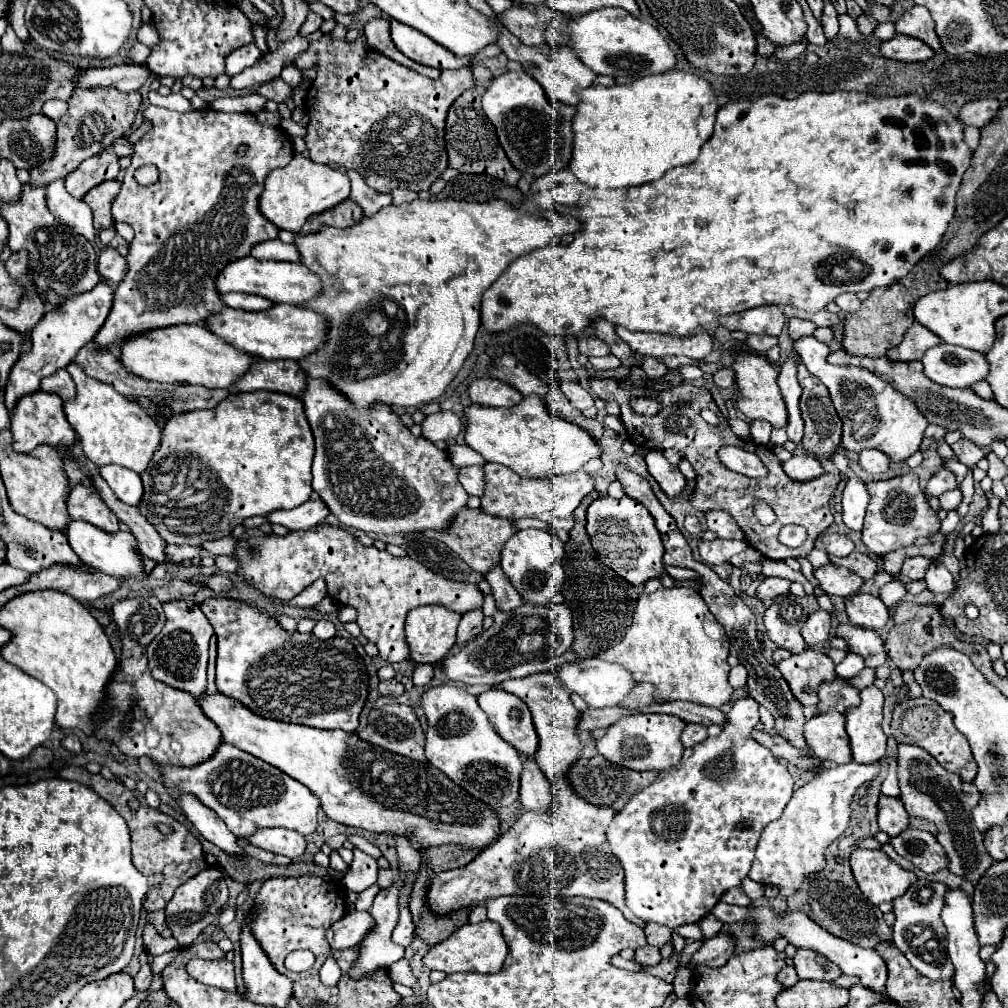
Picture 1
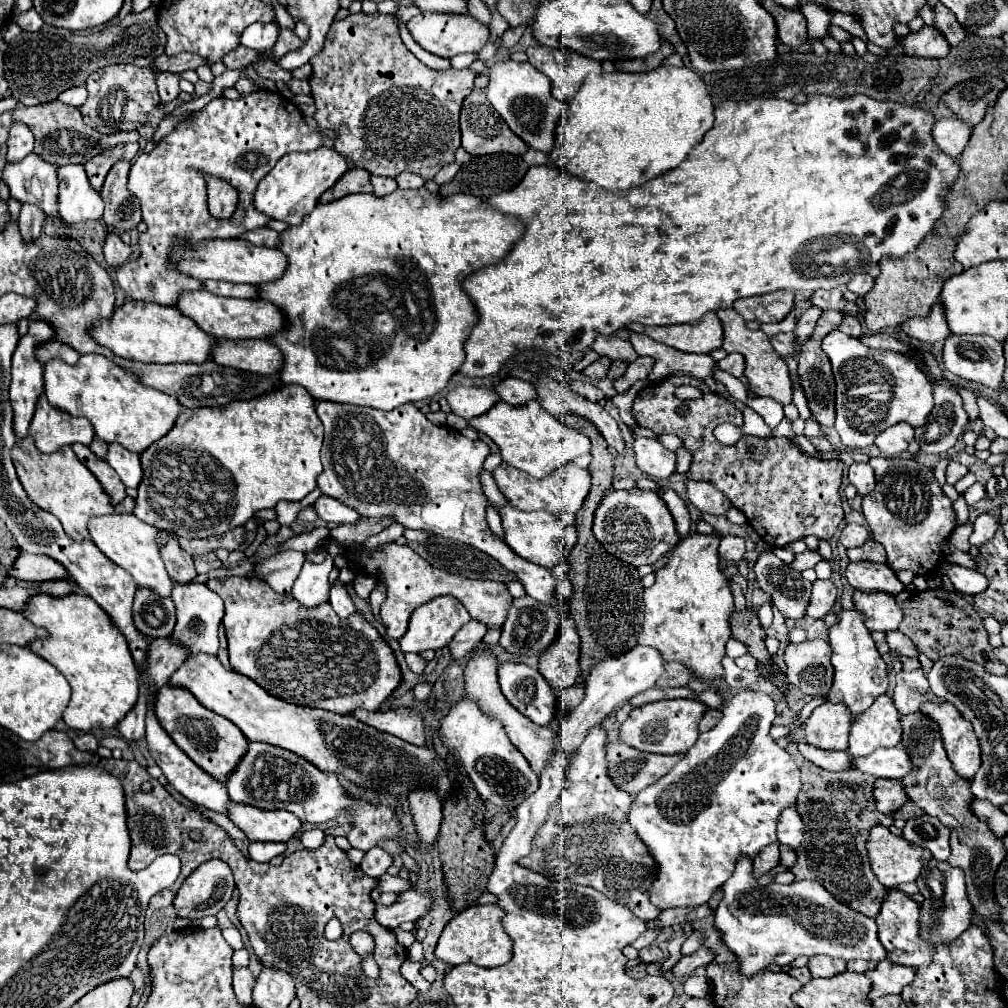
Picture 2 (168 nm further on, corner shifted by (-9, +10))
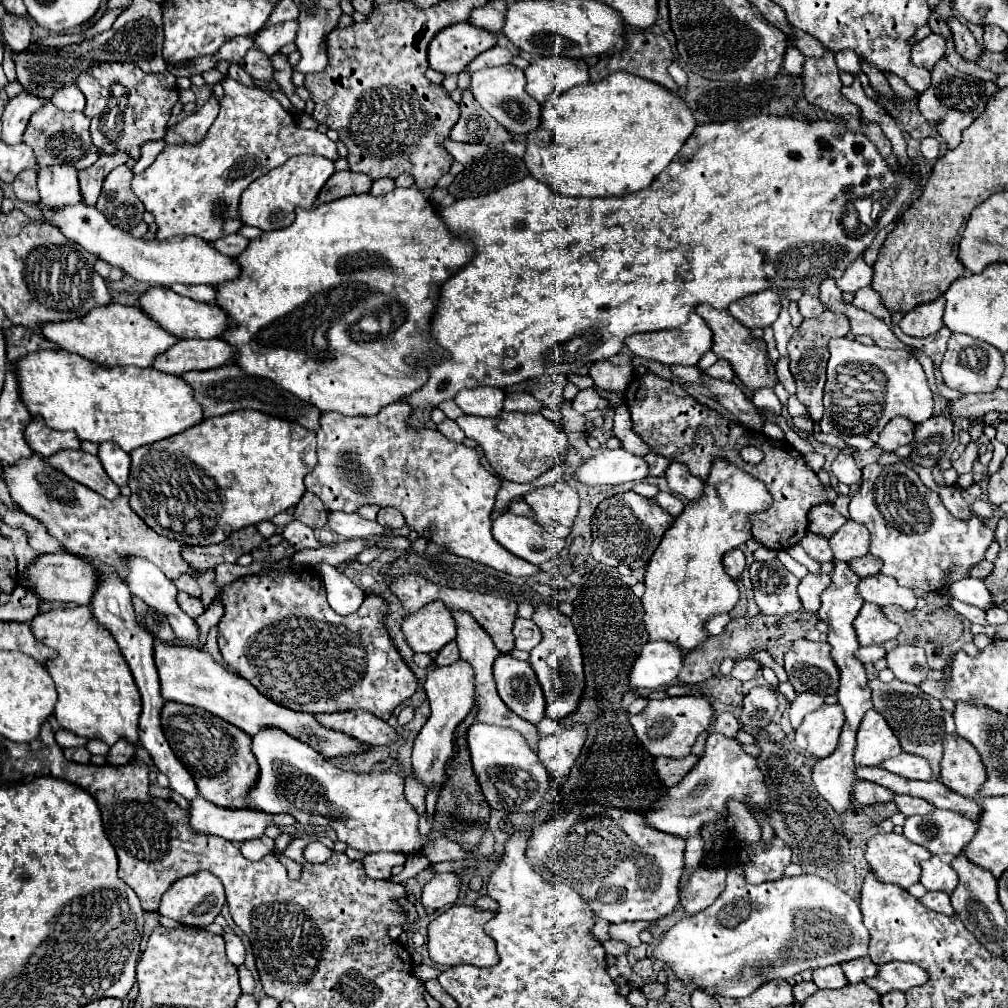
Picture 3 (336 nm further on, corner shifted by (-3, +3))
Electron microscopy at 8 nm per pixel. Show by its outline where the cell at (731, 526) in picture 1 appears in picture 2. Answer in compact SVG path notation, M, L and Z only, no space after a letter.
M687 481L687 497L701 513L709 515L725 515L731 507L729 499L709 481Z

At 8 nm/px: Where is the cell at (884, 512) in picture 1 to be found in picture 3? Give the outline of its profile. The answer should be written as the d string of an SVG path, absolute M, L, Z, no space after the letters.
M869 464L863 466L863 482L849 504L849 514L855 522L861 522L871 532L871 546L869 552L883 560L881 572L893 576L899 586L921 590L921 592L935 592L941 588L941 578L949 576L951 582L967 578L969 568L983 560L985 550L993 542L993 530L981 522L981 518L973 516L967 522L955 520L941 502L941 496L927 488L917 472L909 470L903 464Z

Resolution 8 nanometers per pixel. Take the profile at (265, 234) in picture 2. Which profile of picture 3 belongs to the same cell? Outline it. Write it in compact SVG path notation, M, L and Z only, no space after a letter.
M231 234L231 236L225 236L225 238L213 242L213 246L219 252L225 252L227 256L239 256L247 248L247 244L249 244L249 240L243 238L241 234Z

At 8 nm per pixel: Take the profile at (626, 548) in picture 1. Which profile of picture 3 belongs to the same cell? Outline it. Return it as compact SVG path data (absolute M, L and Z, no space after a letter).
M623 492L615 494L607 500L603 500L591 520L593 528L593 544L591 544L591 556L605 564L605 566L629 566L631 570L635 568L645 568L657 550L657 546L663 540L663 534L667 532L667 526L673 524L673 516L663 512L655 500L643 498L635 492Z

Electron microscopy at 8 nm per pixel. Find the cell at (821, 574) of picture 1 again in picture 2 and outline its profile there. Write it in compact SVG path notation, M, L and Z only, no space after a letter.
M849 563L845 577L853 589L863 593L883 591L889 595L899 595L907 591L907 587L897 579L897 575L881 563Z

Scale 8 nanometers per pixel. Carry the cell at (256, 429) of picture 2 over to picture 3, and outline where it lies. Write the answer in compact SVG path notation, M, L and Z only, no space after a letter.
M257 410L229 412L205 418L199 424L179 432L167 440L141 446L131 452L131 508L157 534L191 546L207 546L223 542L233 530L251 526L253 522L271 520L279 512L297 506L305 494L305 476L317 464L316 433L301 424L287 422Z

